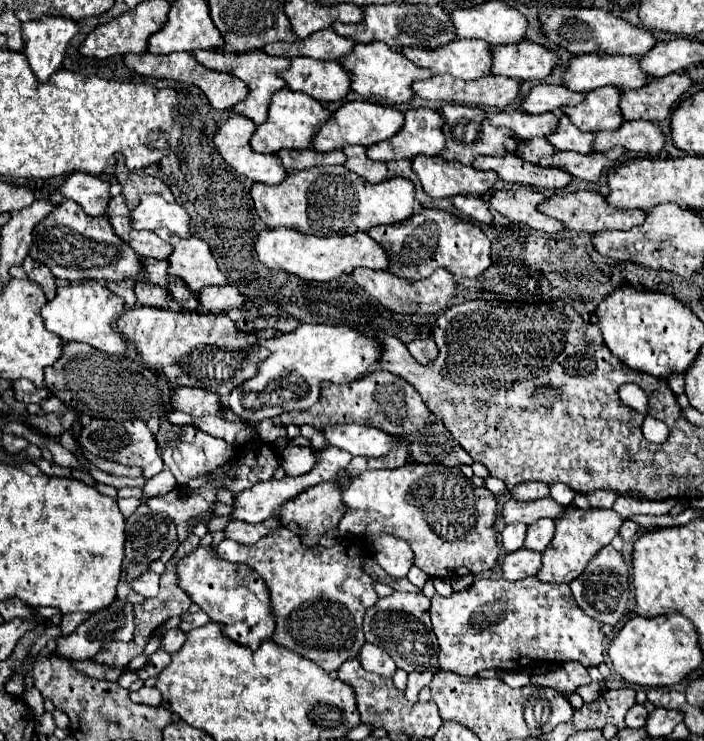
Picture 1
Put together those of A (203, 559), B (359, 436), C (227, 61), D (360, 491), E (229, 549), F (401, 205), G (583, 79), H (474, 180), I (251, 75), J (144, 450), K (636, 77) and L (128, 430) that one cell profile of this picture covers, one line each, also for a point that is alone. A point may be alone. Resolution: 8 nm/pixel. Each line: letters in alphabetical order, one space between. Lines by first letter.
A
B
C I
D
E
F
G K
H
J L

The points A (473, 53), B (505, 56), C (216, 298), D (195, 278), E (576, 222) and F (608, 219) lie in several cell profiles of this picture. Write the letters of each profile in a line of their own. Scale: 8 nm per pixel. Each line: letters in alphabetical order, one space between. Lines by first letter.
A
B
C
D
E F

